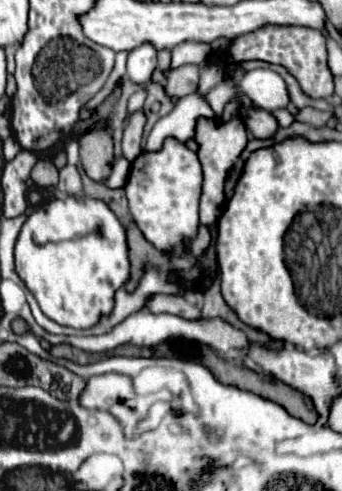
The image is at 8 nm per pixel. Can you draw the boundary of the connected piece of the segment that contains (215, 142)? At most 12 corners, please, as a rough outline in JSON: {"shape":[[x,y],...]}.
{"shape":[[239,117],[197,121],[201,223],[219,219],[227,171],[247,143]]}

